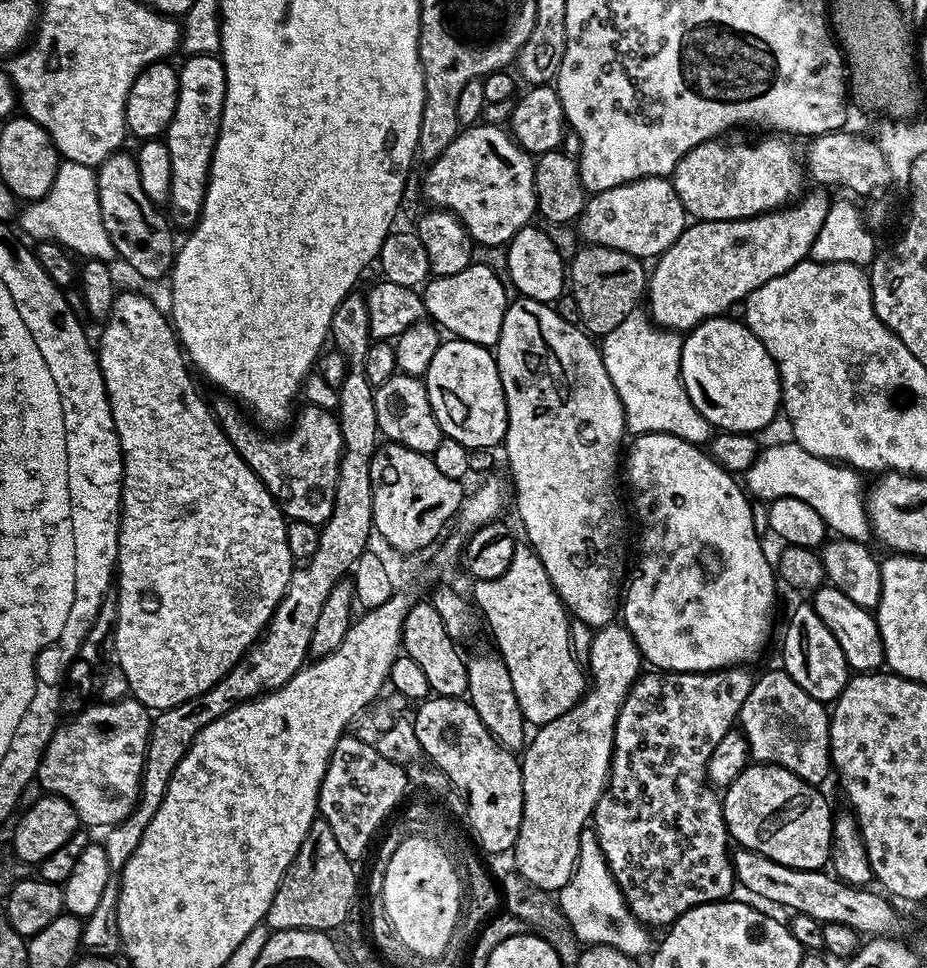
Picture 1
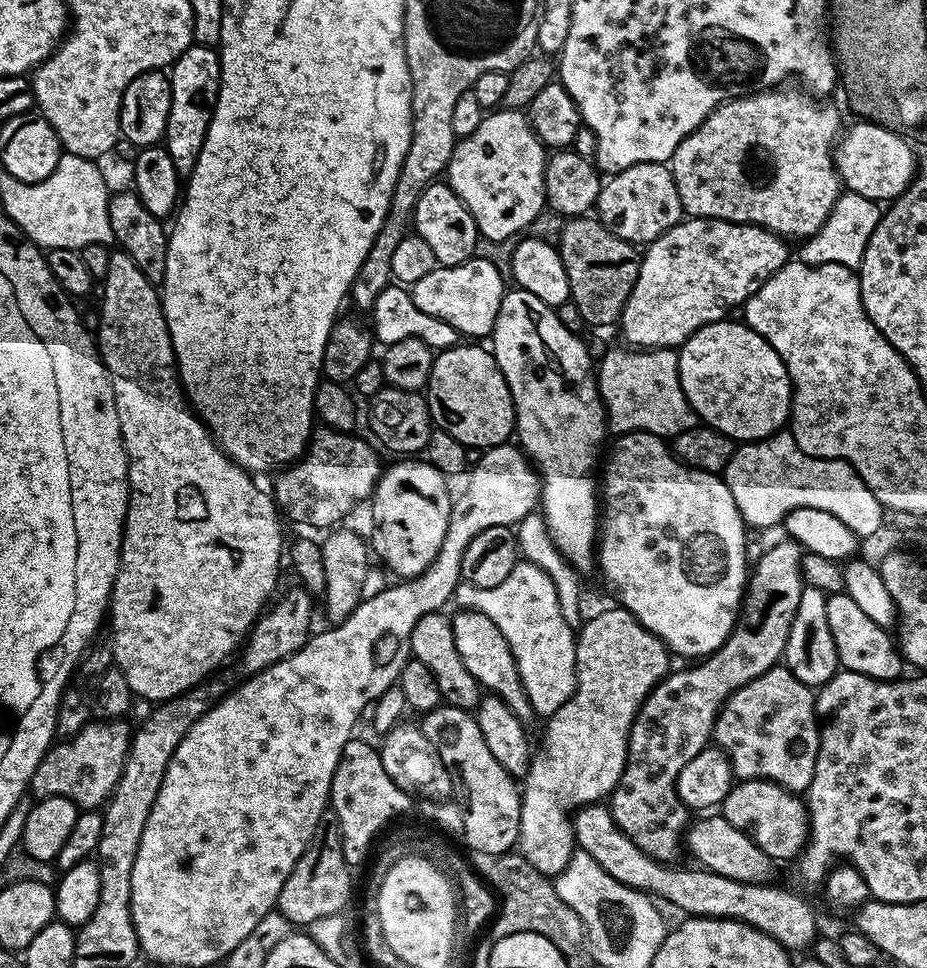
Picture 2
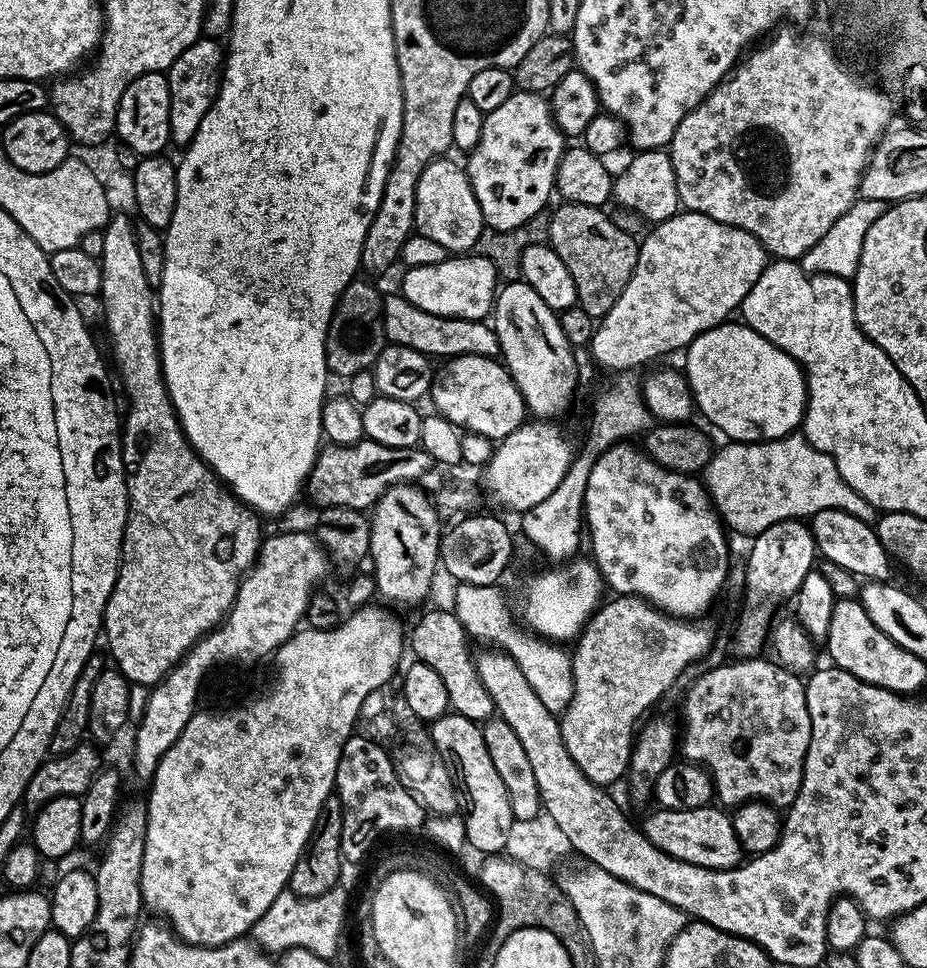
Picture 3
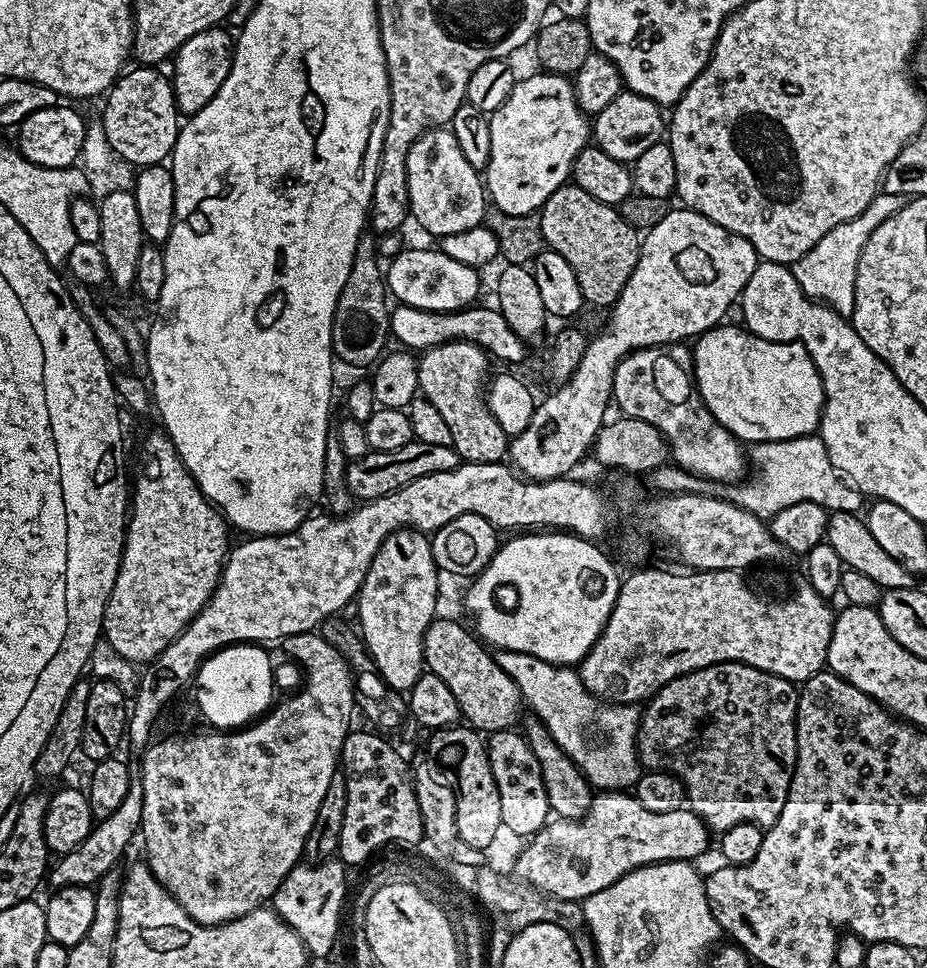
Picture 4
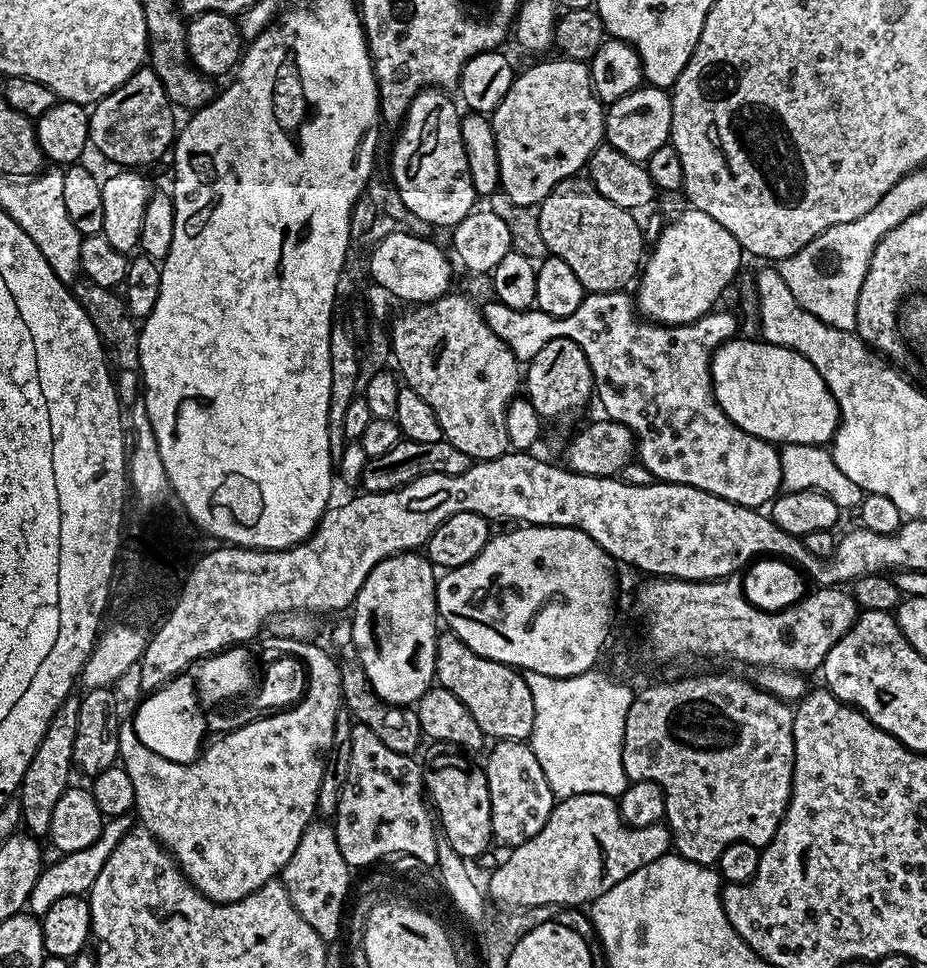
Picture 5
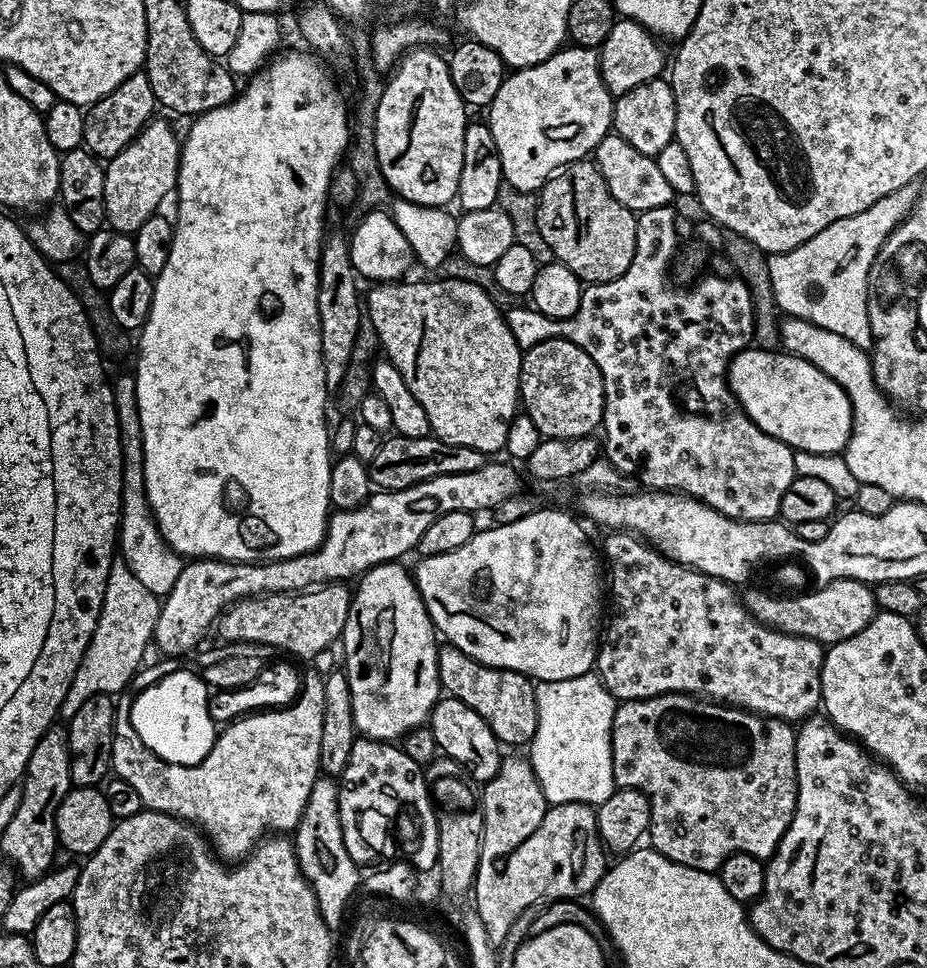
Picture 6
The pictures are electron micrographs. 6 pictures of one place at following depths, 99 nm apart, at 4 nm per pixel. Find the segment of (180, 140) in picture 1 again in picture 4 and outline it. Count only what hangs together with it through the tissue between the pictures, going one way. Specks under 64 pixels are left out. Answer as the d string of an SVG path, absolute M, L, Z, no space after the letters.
M224 26L207 28L194 34L194 38L186 38L186 42L182 42L171 61L173 73L171 72L170 79L177 113L190 117L198 110L202 110L202 106L206 106L206 102L210 102L214 94L218 94L222 82L232 69L233 47L233 33Z

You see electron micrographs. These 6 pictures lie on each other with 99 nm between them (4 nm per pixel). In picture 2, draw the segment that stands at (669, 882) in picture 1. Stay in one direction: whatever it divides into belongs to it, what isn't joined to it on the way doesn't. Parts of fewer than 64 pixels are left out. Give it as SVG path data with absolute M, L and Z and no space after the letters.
M781 538L772 544L760 556L760 561L750 568L748 587L744 593L744 603L736 625L726 643L711 656L701 659L693 668L684 668L681 672L669 671L664 679L652 687L652 692L642 702L638 714L632 723L628 735L628 757L622 770L622 778L612 791L606 807L611 812L616 825L639 846L647 856L661 862L672 862L682 852L682 841L689 827L690 809L684 805L676 793L678 774L682 774L682 766L694 758L703 748L709 747L716 731L716 715L720 707L746 682L754 682L766 670L777 667L781 663L784 647L790 638L790 626L794 622L794 614L798 614L798 602L802 599L805 588L804 576L800 573L802 549L793 540Z

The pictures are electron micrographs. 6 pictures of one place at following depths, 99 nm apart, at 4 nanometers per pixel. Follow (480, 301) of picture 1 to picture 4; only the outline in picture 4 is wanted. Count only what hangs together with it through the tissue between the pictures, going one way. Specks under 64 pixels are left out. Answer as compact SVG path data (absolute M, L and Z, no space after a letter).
M408 248L386 264L386 288L401 304L431 312L458 312L477 303L481 273L462 262L454 262L450 254L432 248Z

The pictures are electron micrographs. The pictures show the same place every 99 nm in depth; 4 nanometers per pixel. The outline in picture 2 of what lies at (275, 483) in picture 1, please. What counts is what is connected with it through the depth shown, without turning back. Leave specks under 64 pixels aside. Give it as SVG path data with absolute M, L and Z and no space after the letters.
M327 426L317 427L304 455L275 473L277 509L296 524L331 529L343 521L340 519L359 500L367 501L371 497L381 471L379 454L366 441L359 440L356 434L339 432L337 428Z

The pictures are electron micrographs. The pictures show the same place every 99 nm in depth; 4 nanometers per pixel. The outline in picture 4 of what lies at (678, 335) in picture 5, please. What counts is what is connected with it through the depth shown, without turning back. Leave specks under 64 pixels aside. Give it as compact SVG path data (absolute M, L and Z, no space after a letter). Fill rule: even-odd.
M397 303L391 309L391 339L408 350L427 350L434 346L449 344L455 340L465 340L477 344L489 357L505 360L508 364L520 364L524 360L524 348L519 334L504 320L499 307L480 308L469 306L458 312L431 312L418 310L409 304ZM687 343L670 344L658 348L638 348L628 353L624 361L616 367L616 373L612 379L612 398L615 407L620 407L619 411L626 416L634 418L642 418L642 422L650 422L650 426L654 426L662 435L664 442L668 445L671 463L678 468L683 468L685 472L691 472L694 476L701 476L704 480L719 482L721 480L724 486L731 486L742 480L746 474L746 448L741 441L737 440L732 433L726 431L714 418L714 414L710 414L710 410L704 405L704 400L700 397L700 392L696 388L696 375L692 372L692 354Z

